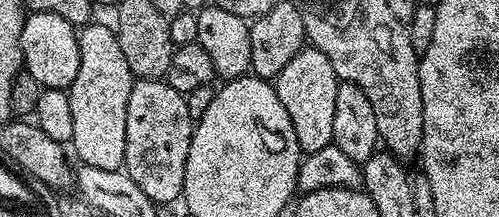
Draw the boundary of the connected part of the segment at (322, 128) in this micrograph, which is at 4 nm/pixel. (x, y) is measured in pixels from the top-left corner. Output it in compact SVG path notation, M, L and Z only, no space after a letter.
M305 47L282 67L280 74L274 78L276 94L282 99L282 107L290 115L290 123L294 123L294 135L298 139L301 154L322 151L322 147L332 144L334 135L334 106L338 100L338 87L341 80L336 76L334 67L330 67L330 59L322 51Z

